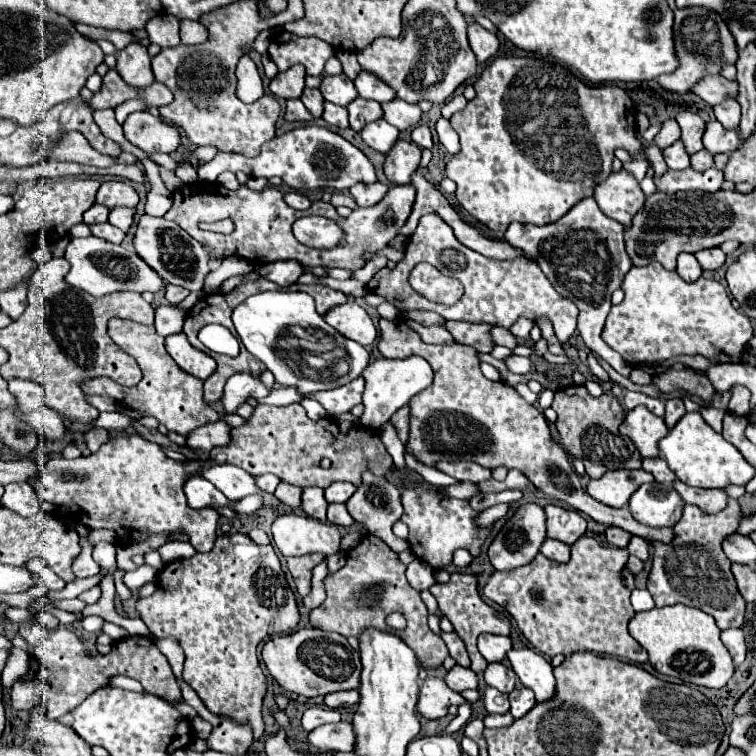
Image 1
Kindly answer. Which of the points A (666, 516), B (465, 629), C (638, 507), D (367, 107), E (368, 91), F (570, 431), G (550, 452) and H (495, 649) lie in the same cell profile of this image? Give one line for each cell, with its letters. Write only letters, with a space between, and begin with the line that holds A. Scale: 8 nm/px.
A C
B
D
E
F
G
H

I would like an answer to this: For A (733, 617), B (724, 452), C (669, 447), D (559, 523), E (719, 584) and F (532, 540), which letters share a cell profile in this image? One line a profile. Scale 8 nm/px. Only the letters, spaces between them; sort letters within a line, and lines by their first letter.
A E
B C
D
F

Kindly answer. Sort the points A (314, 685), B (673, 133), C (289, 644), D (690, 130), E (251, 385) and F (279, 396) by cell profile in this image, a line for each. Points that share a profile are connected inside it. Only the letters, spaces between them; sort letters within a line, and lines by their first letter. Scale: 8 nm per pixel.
A C
B
D
E
F

